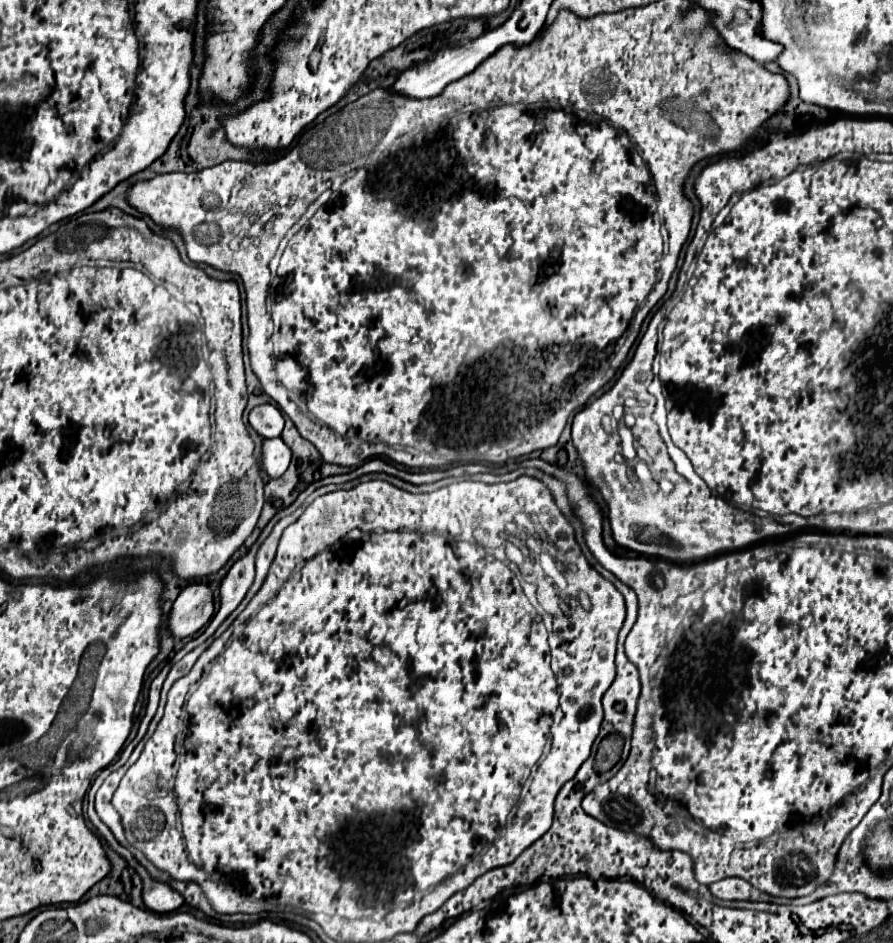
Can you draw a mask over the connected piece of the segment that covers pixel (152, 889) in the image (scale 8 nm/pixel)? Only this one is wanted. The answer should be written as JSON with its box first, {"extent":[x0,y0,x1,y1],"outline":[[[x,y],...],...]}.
{"extent":[142,874,184,912],"outline":[[[144,874],[144,892],[142,898],[146,906],[154,912],[174,912],[184,904],[184,896],[176,890],[172,890],[164,882],[152,880],[152,876]]]}

